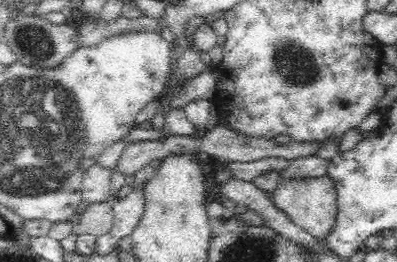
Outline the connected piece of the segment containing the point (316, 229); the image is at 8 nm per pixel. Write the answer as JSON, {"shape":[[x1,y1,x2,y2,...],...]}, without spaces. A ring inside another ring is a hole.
{"shape":[[327,175,302,179,283,176,277,187,270,192,270,199,276,208,284,211,292,219,294,224,301,226,316,238,324,240,332,230,338,206,334,183]]}

